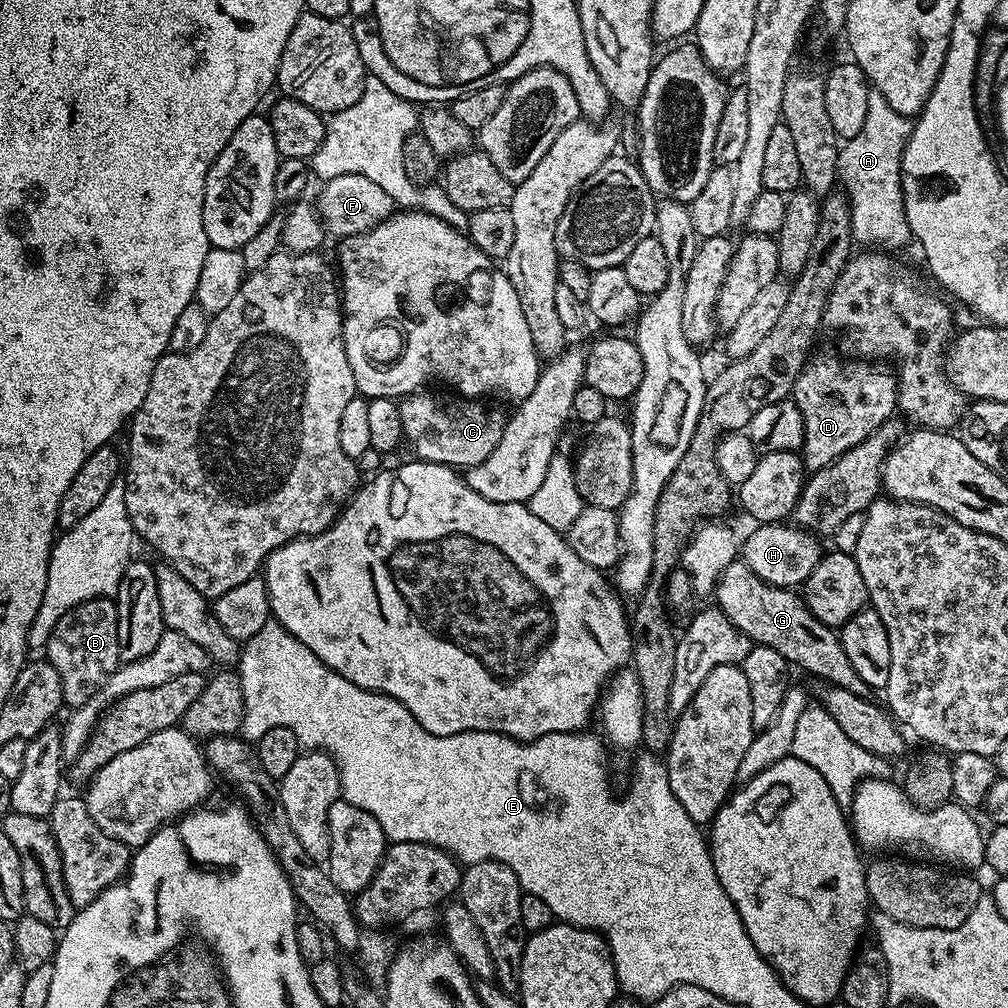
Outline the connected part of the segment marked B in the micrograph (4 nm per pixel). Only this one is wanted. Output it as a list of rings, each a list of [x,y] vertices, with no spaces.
[[[111,599],[91,600],[74,606],[62,618],[50,634],[46,645],[46,659],[58,670],[62,682],[64,704],[69,709],[81,708],[90,698],[94,698],[102,686],[120,667],[120,647],[118,646],[118,614]]]

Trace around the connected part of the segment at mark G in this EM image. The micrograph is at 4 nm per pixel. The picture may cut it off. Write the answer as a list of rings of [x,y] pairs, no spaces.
[[[738,558],[726,568],[716,584],[714,600],[736,628],[749,636],[753,645],[770,646],[778,650],[789,665],[796,667],[797,664],[810,675],[821,676],[821,681],[837,684],[859,696],[865,695],[866,686],[862,678],[858,678],[854,666],[850,666],[850,658],[846,658],[846,650],[842,650],[837,629],[818,622],[793,589],[767,584],[748,568],[743,559]]]

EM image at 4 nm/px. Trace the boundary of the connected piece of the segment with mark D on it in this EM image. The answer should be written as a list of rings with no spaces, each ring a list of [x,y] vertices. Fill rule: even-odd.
[[[824,352],[821,356],[813,355],[805,363],[804,371],[798,374],[798,378],[792,387],[790,399],[797,404],[801,412],[802,422],[804,423],[804,445],[802,447],[802,459],[804,467],[809,473],[822,470],[830,466],[839,456],[846,454],[858,442],[870,438],[874,430],[878,430],[890,419],[893,419],[897,411],[896,402],[896,378],[891,371],[871,372],[867,368],[867,363],[852,362],[849,368],[844,368],[844,364],[836,356]]]

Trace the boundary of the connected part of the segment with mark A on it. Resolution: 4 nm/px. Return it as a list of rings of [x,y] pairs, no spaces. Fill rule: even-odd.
[[[872,88],[865,125],[854,138],[845,141],[840,149],[839,179],[851,206],[852,237],[859,245],[891,248],[911,241],[901,186],[901,158],[912,125],[913,121],[909,117],[898,114],[890,106],[881,91]]]

